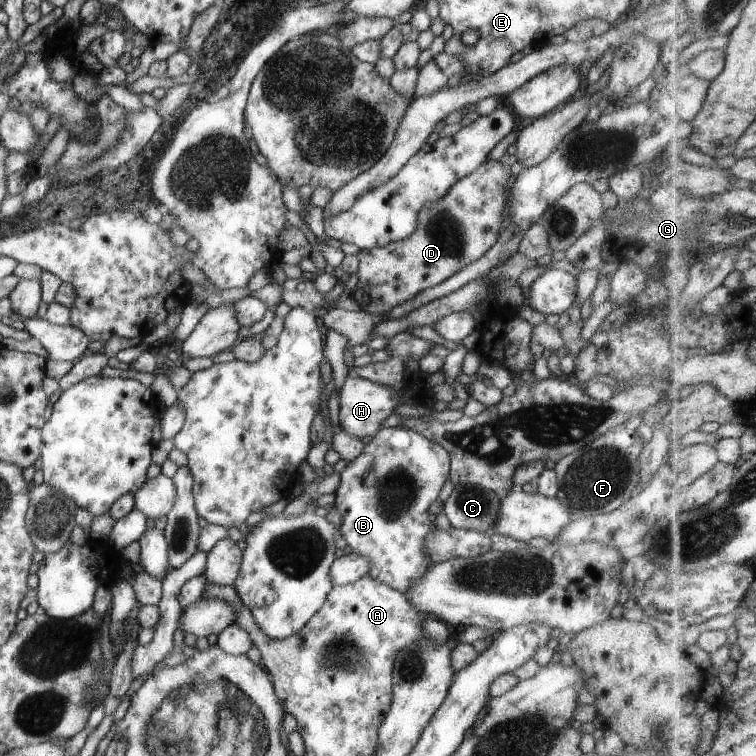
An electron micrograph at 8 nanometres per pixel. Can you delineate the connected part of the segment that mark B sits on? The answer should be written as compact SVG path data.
M386 427L379 429L372 437L370 442L364 445L362 451L353 459L350 460L345 468L339 473L340 481L339 486L334 492L336 498L333 504L333 510L340 512L341 521L339 521L337 528L341 533L343 540L346 544L351 546L352 553L360 554L361 556L367 557L370 560L371 566L365 575L369 575L373 580L380 582L381 584L387 585L393 590L398 590L400 593L403 593L409 588L412 588L412 582L416 581L418 578L421 578L421 575L428 569L428 566L433 564L427 560L422 544L424 543L424 536L426 532L434 526L433 523L429 522L427 518L427 507L433 501L437 501L437 494L443 486L443 482L448 478L448 472L450 467L450 458L446 453L446 450L439 446L435 441L429 440L424 436L421 436L418 432L407 427Z

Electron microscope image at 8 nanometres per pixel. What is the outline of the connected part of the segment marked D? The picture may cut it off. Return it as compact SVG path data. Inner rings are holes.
M483 161L472 173L457 179L446 191L445 194L442 194L439 198L436 198L433 202L428 202L427 205L421 207L416 214L416 225L414 226L413 232L407 236L407 238L402 238L401 240L391 241L385 243L383 246L376 247L375 249L363 249L360 250L357 254L358 258L358 269L356 270L356 275L358 281L355 285L354 290L351 293L351 296L354 298L354 301L357 305L360 306L361 311L365 311L366 313L377 315L388 313L393 306L397 306L405 300L409 300L415 296L418 292L425 290L425 288L429 288L431 286L435 286L435 284L449 278L452 274L455 274L458 270L461 270L464 266L467 266L469 262L473 262L473 260L477 260L480 256L483 256L498 237L499 226L501 226L502 216L501 210L503 210L503 206L507 204L506 201L506 192L508 190L508 185L510 184L513 175L509 173L510 166L504 165L501 161Z

